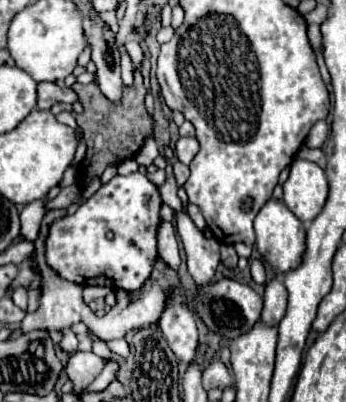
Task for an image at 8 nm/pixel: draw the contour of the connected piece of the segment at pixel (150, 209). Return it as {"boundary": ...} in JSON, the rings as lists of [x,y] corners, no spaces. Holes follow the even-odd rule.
{"boundary":[[[116,174],[72,216],[56,220],[50,226],[46,260],[62,278],[80,286],[110,286],[128,292],[140,290],[150,278],[158,258],[156,234],[162,224],[160,206],[160,192],[144,174]],[[108,230],[114,232],[112,240],[106,236]]]}

